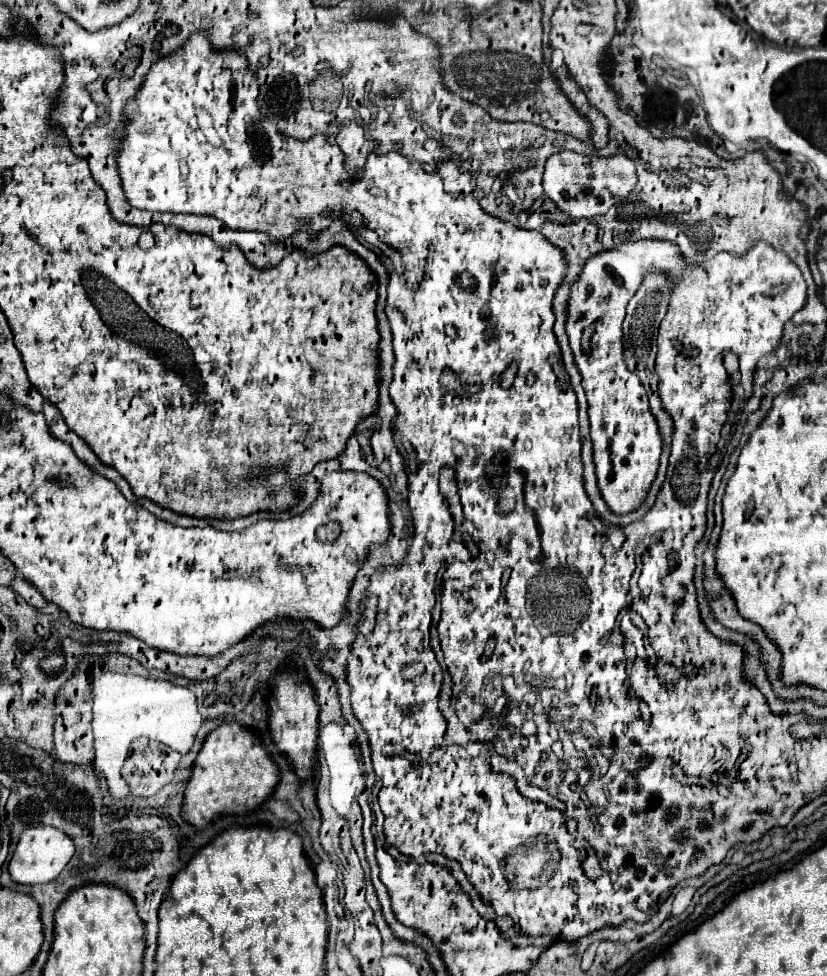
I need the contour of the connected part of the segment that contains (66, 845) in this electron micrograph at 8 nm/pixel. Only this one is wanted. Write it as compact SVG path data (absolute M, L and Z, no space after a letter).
M32 826L22 832L22 836L14 848L14 854L8 862L8 872L10 872L12 880L18 884L28 884L28 886L46 884L46 882L54 880L66 868L72 854L74 854L74 842L64 832L60 832L52 826Z

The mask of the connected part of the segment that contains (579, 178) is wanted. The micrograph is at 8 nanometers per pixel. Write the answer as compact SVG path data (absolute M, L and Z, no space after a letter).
M570 150L556 152L546 162L546 172L542 181L544 192L556 206L569 216L577 219L593 218L603 215L616 204L616 200L626 198L636 186L636 168L634 160L624 154L602 156L584 156Z

